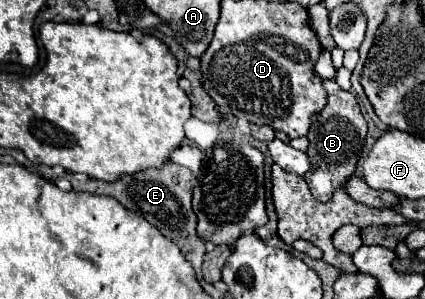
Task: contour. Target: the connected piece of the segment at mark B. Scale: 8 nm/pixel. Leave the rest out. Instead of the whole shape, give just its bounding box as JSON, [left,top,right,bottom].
[304,81,366,201]

